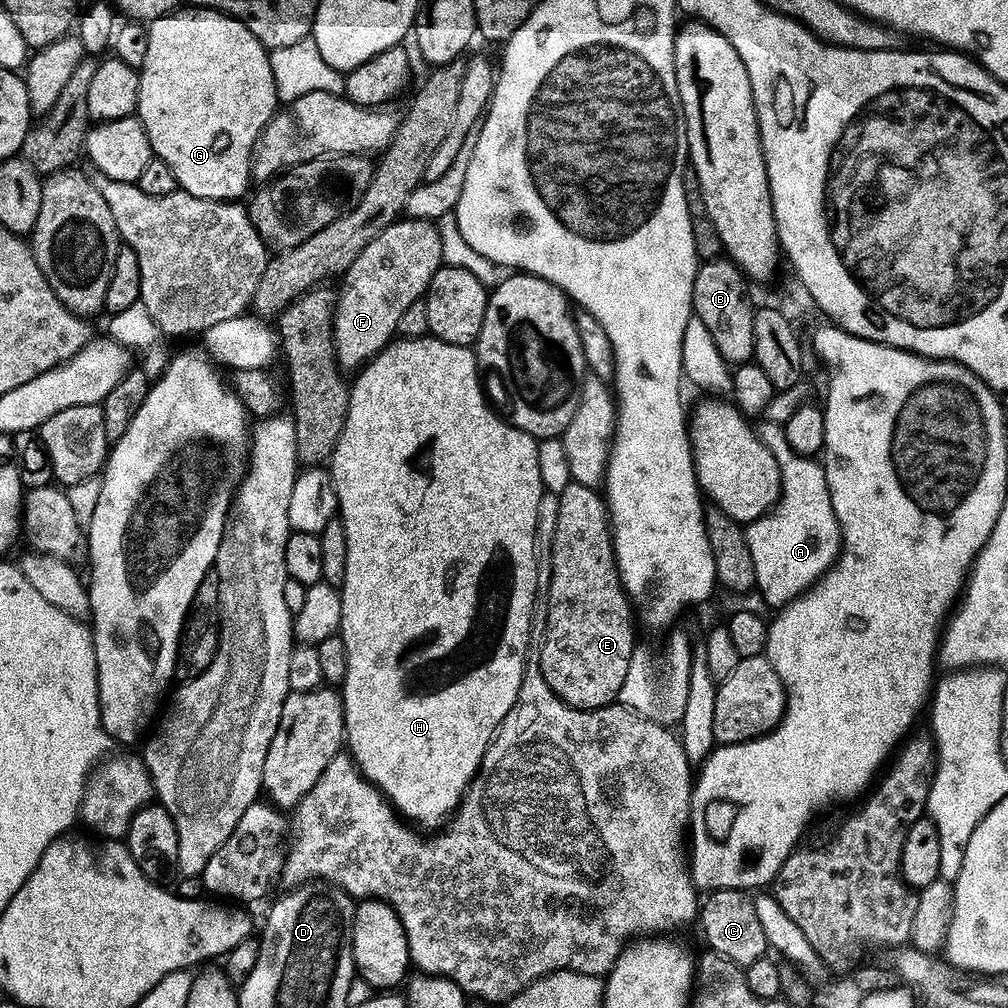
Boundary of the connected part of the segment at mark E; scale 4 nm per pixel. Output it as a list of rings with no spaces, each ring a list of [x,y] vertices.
[[[570,483],[566,486],[566,490],[562,490],[558,494],[558,522],[554,522],[552,549],[550,550],[550,582],[546,586],[546,592],[548,592],[548,613],[544,616],[544,641],[541,642],[540,649],[538,649],[542,678],[546,678],[550,690],[554,690],[554,694],[559,700],[566,702],[572,708],[593,712],[595,708],[605,708],[608,704],[617,703],[622,690],[622,682],[626,682],[626,670],[630,670],[630,658],[638,641],[636,641],[636,632],[632,629],[634,609],[628,595],[624,592],[620,575],[616,569],[616,555],[612,545],[612,526],[608,519],[608,506],[605,497],[596,488]]]

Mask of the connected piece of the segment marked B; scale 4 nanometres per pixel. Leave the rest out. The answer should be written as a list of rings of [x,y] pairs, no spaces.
[[[727,258],[705,260],[697,267],[692,287],[692,310],[706,326],[718,354],[728,366],[747,364],[754,357],[754,305],[748,301],[747,286],[740,267]]]

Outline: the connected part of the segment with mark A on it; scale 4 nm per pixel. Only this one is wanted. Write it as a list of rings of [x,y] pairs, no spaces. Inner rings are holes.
[[[765,435],[763,442],[772,451],[780,471],[780,498],[768,513],[744,528],[744,537],[750,546],[750,558],[754,558],[756,588],[768,606],[779,610],[789,604],[796,596],[808,591],[836,562],[842,547],[840,542],[840,523],[830,502],[830,490],[826,482],[824,465],[819,459],[799,456],[782,438],[776,440]]]

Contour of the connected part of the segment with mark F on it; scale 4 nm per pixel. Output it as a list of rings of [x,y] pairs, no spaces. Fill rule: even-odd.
[[[401,218],[386,230],[378,233],[367,246],[350,262],[344,271],[342,283],[336,292],[336,307],[332,310],[332,341],[336,347],[336,359],[345,369],[359,369],[377,356],[397,335],[398,318],[408,306],[412,306],[427,293],[434,274],[442,267],[442,242],[440,229],[433,221]]]

